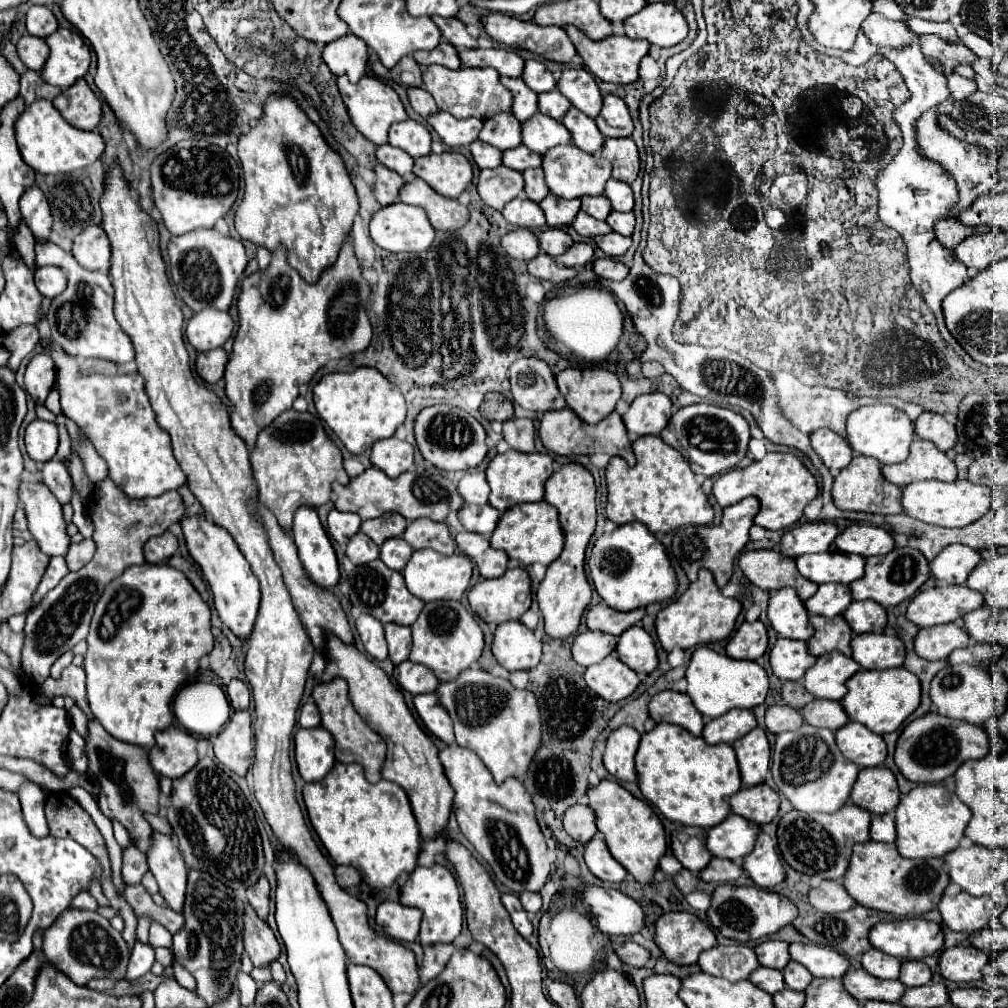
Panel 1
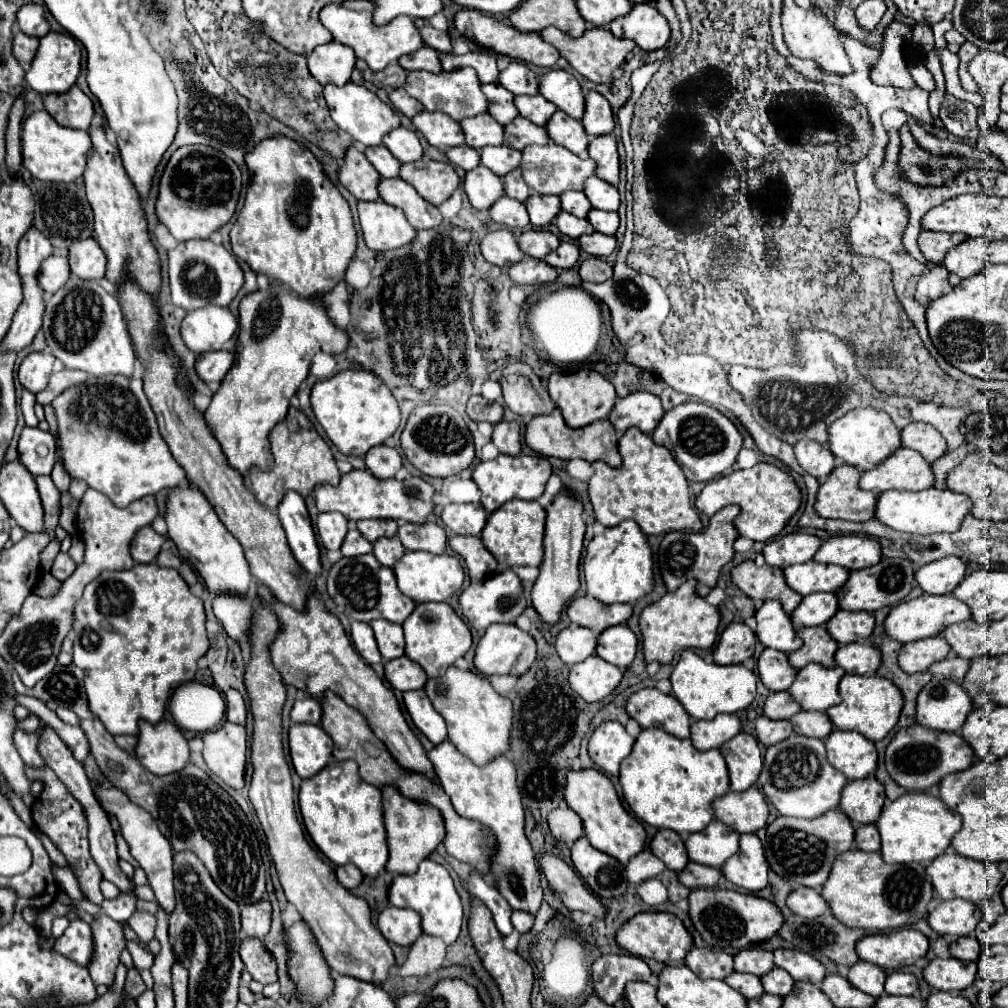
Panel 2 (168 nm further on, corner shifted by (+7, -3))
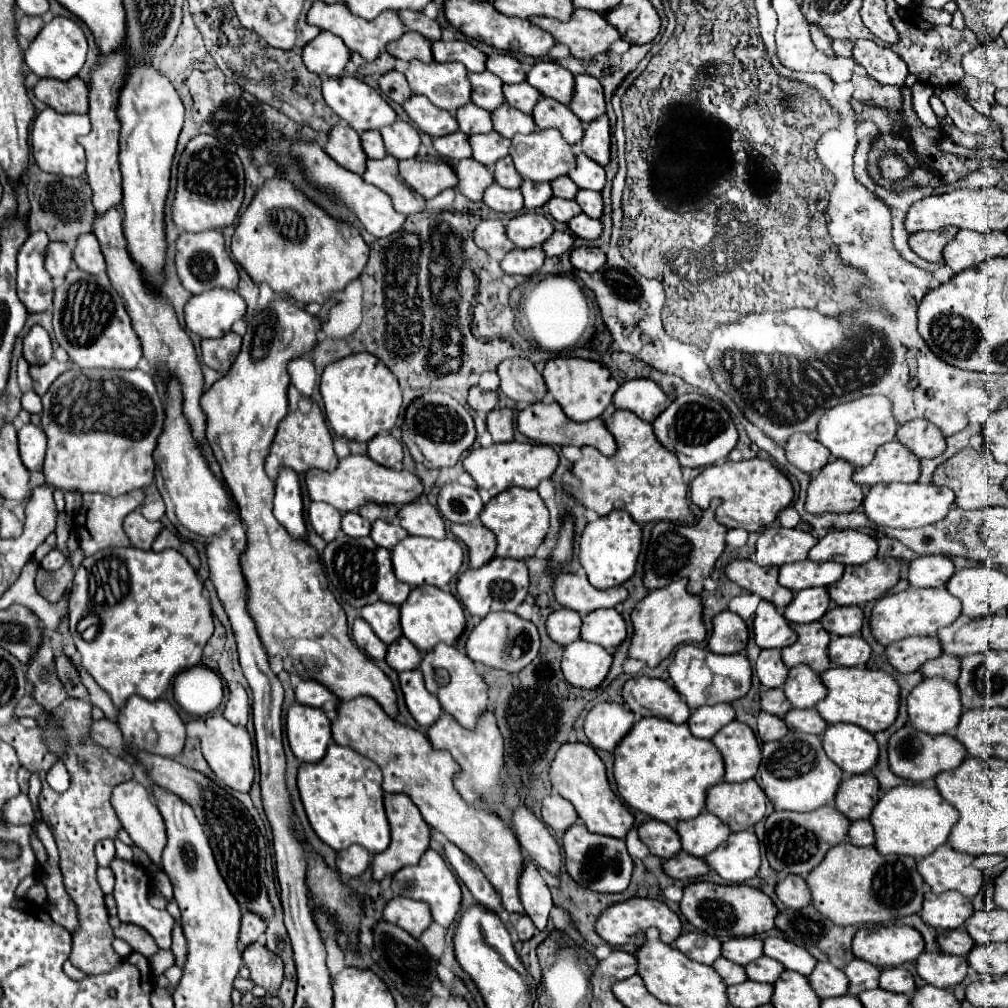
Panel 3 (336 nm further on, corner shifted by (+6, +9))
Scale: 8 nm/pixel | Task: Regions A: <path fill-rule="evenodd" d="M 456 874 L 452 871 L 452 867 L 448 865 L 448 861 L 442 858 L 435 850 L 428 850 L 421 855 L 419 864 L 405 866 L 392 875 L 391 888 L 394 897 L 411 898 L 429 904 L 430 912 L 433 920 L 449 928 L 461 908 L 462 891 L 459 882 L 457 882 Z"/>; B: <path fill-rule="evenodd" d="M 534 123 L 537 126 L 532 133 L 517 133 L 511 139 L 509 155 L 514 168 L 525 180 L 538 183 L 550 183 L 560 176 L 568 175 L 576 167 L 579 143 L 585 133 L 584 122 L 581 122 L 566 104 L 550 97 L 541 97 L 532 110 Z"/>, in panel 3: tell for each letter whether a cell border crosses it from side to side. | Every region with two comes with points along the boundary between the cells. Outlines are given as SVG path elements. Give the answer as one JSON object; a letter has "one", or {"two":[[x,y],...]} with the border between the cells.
{"A":"one","B":{"two":[[537,129],[555,128],[568,143],[578,146]]}}

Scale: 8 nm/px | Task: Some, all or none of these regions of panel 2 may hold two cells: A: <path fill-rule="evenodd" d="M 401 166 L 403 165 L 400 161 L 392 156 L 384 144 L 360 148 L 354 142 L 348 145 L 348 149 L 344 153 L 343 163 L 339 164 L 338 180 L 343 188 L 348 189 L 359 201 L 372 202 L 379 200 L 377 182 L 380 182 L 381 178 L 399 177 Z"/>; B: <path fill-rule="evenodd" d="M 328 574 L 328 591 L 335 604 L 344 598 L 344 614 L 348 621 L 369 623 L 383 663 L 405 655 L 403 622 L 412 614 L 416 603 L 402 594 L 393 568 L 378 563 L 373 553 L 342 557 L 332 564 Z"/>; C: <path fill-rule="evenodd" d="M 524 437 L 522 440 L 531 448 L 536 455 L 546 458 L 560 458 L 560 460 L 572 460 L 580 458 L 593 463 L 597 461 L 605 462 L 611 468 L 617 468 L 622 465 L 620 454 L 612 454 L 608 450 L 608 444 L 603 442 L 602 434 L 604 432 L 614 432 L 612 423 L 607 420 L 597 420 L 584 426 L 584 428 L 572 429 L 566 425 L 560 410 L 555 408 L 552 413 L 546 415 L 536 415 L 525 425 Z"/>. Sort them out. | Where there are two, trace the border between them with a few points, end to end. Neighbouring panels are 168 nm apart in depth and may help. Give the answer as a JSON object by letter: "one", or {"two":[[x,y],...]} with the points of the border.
{"A":{"two":[[362,148],[361,150],[369,164],[381,177]]},"B":{"two":[[369,623],[373,619],[383,618],[400,624]]},"C":"one"}

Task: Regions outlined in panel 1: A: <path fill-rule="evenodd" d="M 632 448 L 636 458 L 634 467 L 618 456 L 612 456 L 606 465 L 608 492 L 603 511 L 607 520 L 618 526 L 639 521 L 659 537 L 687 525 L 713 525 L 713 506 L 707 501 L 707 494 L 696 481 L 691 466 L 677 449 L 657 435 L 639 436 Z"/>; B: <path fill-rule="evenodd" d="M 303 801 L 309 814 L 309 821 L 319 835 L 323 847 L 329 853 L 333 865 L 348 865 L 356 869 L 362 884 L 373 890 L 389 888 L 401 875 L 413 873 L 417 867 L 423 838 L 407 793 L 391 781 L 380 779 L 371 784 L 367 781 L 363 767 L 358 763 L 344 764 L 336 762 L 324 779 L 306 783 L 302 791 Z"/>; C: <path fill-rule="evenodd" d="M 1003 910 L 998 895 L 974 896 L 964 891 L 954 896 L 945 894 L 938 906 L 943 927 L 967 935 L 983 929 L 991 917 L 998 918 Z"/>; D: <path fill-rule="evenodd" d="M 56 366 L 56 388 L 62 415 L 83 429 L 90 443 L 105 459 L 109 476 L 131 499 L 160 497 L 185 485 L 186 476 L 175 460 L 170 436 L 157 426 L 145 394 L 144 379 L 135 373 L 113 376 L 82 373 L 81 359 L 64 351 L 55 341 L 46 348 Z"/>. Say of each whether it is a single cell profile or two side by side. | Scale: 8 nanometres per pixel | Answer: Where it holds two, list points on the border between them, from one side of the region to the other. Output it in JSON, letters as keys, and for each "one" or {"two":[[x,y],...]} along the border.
{"A":"one","B":"one","C":"one","D":"one"}

